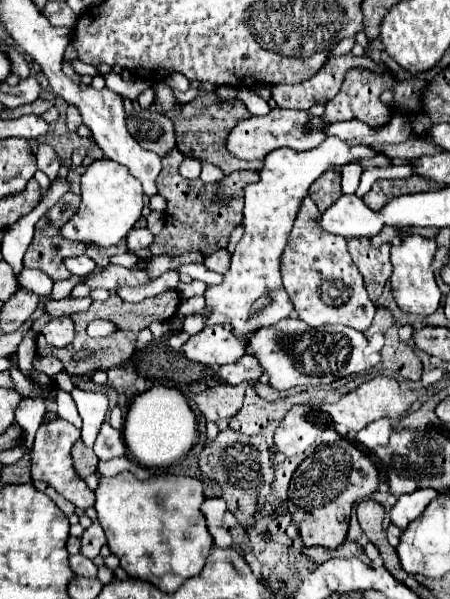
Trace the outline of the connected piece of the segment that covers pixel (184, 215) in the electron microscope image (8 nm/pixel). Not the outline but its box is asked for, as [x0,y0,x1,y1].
[148,149,258,255]

